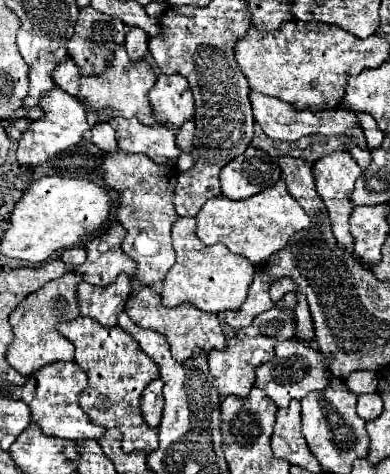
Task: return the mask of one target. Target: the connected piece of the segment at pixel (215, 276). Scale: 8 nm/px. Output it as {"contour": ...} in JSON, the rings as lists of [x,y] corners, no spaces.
{"contour":[[[179,218],[175,222],[173,246],[177,252],[177,260],[163,280],[161,300],[165,306],[173,308],[189,302],[201,308],[203,312],[215,312],[215,314],[243,306],[243,300],[247,298],[247,290],[255,274],[255,266],[247,262],[247,258],[233,254],[223,244],[213,244],[213,246],[203,244],[195,232],[195,218]]]}

